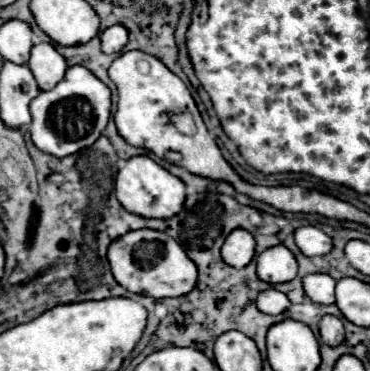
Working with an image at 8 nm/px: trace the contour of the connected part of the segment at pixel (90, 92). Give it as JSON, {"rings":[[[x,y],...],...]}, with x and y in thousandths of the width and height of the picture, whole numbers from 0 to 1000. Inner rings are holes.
{"rings":[[[186,178],[176,210],[84,275],[84,372],[111,410],[170,426],[246,394],[289,340],[300,307],[300,243],[224,178]]]}

